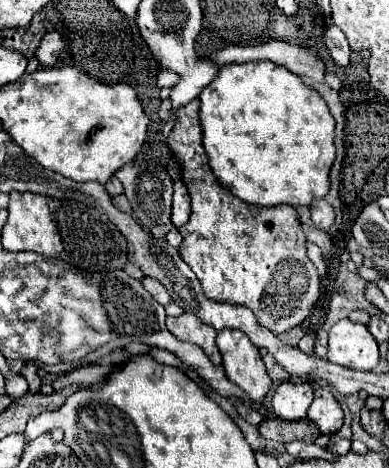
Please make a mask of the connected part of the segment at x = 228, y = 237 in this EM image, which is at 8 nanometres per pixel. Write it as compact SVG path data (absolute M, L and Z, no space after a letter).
M194 99L186 107L178 109L178 123L168 139L174 157L182 165L182 181L186 183L192 197L192 215L190 221L180 227L184 241L178 247L178 253L182 261L196 273L208 299L244 305L252 309L262 327L270 329L276 335L286 333L304 323L304 319L310 315L314 303L320 297L320 277L306 255L306 235L302 231L298 213L290 205L258 207L242 203L236 195L230 195L230 191L226 191L226 187L218 183L216 175L210 171L206 151L202 147L202 125L198 123L198 105L198 99Z

